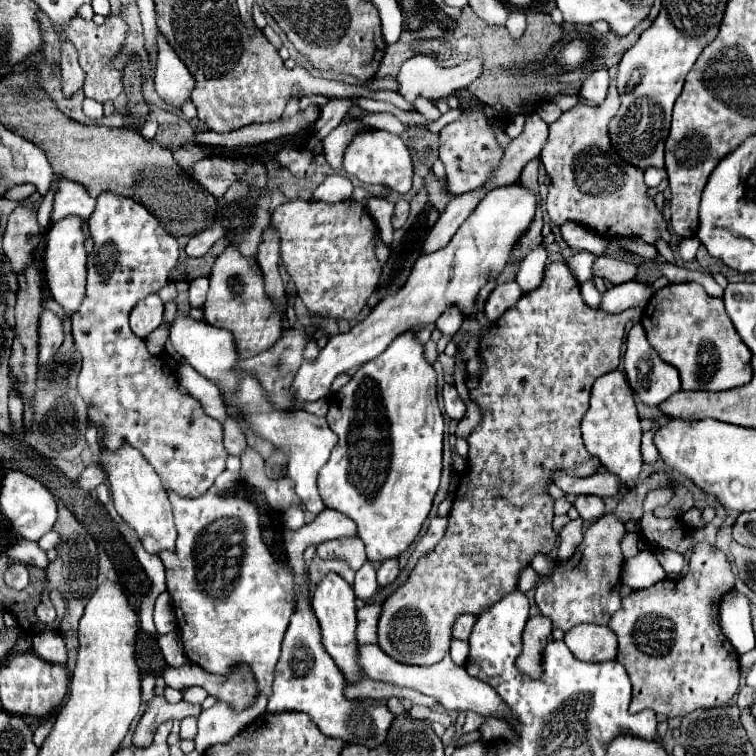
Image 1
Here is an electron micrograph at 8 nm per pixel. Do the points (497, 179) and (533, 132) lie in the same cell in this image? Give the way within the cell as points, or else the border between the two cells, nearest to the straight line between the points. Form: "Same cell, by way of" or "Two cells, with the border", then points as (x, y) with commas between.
Same cell, by way of (526, 154)

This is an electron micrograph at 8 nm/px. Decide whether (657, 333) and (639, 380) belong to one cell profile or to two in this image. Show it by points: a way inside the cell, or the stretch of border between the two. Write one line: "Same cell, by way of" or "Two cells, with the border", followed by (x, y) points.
Two cells, with the border (639, 321), (644, 326), (648, 341), (660, 354), (660, 357), (676, 367), (677, 372), (680, 374), (681, 390)

